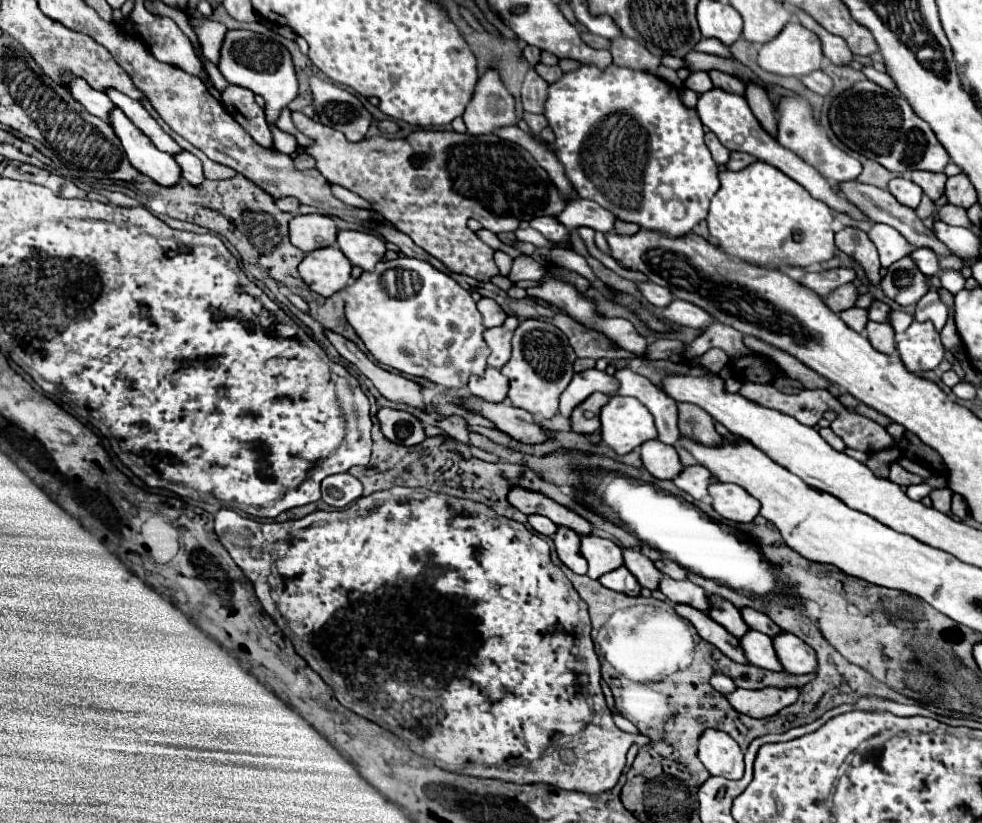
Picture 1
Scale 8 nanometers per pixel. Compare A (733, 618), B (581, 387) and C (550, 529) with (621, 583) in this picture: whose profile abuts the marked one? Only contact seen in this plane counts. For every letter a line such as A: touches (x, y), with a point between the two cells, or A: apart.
A: apart
B: apart
C: apart

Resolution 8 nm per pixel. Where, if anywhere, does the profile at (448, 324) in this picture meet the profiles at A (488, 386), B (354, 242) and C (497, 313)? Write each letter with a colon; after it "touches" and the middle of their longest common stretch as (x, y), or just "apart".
A: touches (477, 376)
B: touches (374, 266)
C: touches (481, 315)

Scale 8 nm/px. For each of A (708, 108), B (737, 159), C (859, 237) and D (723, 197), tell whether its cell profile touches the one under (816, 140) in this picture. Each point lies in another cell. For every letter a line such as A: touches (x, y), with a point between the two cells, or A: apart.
A: touches (802, 159)
B: apart
C: apart
D: apart

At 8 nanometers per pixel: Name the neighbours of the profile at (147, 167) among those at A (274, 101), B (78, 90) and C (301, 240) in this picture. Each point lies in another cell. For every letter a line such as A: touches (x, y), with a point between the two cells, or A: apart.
A: apart
B: touches (109, 117)
C: apart

